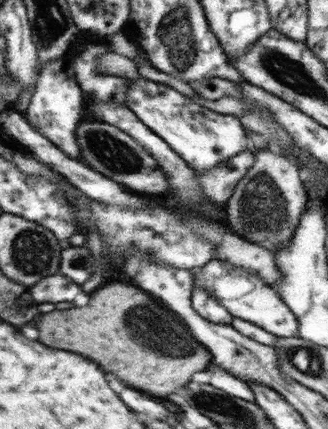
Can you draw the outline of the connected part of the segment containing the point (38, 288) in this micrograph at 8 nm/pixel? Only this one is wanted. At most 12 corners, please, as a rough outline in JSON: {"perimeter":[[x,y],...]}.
{"perimeter":[[62,274],[31,286],[37,303],[73,301],[79,285]]}

